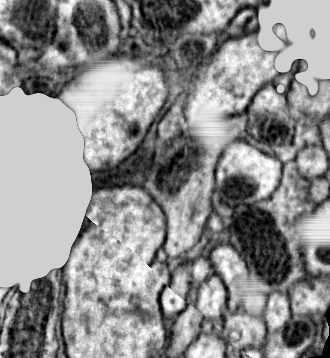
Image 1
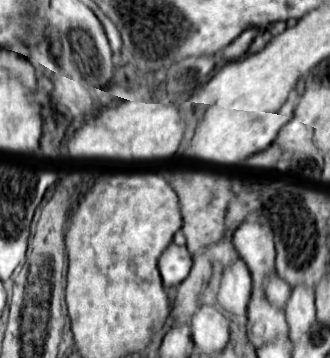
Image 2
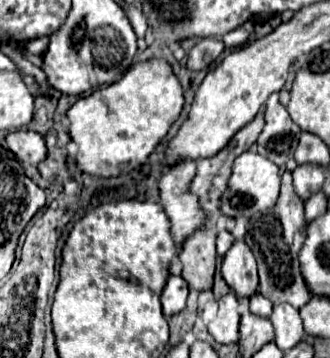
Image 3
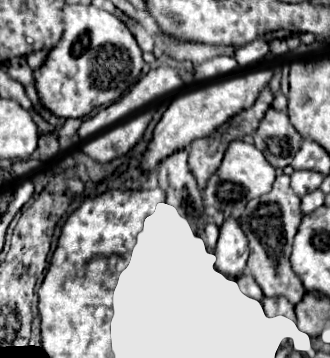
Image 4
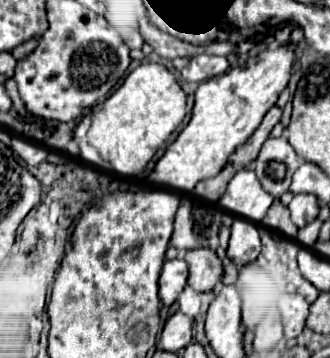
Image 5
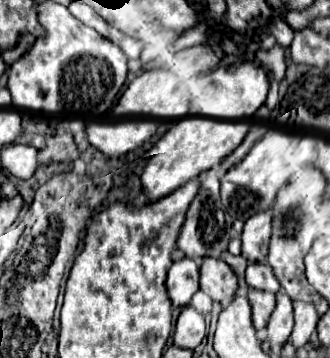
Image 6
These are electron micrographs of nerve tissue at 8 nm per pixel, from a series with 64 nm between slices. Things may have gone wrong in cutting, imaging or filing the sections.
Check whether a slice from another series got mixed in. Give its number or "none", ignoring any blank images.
none

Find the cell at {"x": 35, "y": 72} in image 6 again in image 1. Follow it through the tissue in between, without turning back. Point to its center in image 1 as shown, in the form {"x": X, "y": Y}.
{"x": 87, "y": 24}

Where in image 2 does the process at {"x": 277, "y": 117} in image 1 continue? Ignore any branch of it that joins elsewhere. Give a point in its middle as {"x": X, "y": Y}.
{"x": 301, "y": 166}

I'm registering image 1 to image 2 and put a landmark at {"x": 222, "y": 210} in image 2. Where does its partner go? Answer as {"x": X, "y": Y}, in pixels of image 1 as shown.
{"x": 201, "y": 226}

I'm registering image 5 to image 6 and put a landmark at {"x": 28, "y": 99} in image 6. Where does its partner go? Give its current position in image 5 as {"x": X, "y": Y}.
{"x": 32, "y": 86}

